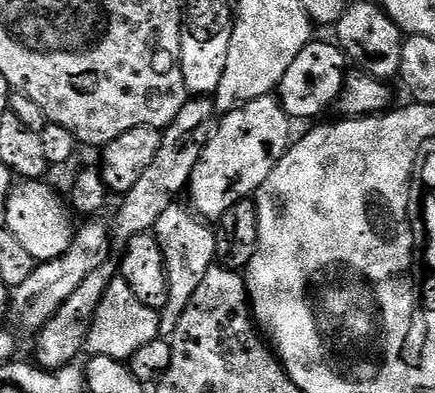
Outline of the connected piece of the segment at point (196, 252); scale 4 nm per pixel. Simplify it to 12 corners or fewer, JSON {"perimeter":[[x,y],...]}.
{"perimeter":[[182,201],[160,213],[168,305],[173,336],[192,293],[218,258],[214,227]]}

